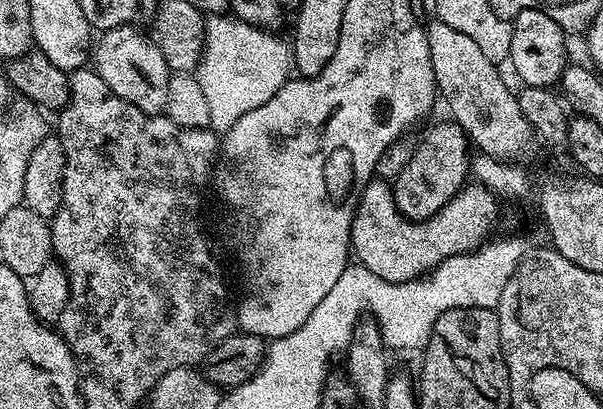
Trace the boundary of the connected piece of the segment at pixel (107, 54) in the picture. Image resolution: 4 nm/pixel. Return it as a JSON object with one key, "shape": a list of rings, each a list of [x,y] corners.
{"shape":[[[124,24],[109,32],[101,32],[99,38],[101,41],[98,44],[96,41],[91,60],[103,82],[107,82],[107,86],[111,86],[111,90],[119,94],[123,102],[135,106],[148,116],[164,113],[171,73],[163,54],[159,54],[152,39],[146,33],[144,36],[133,24]]]}

